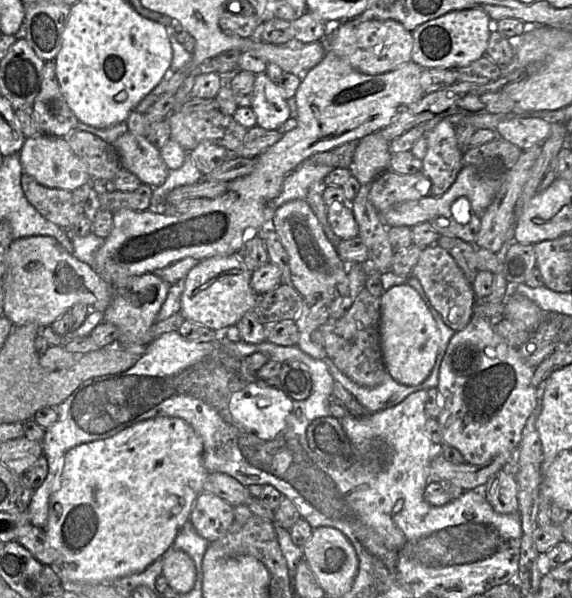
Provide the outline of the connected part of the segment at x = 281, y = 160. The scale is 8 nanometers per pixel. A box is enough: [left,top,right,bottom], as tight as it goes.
[93,51,425,284]

